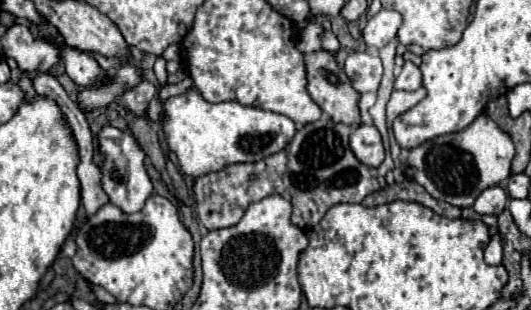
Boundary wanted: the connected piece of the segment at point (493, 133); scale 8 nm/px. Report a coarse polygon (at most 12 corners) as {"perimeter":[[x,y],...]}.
{"perimeter":[[488,115],[402,149],[394,165],[434,199],[472,207],[510,177],[514,143]]}

